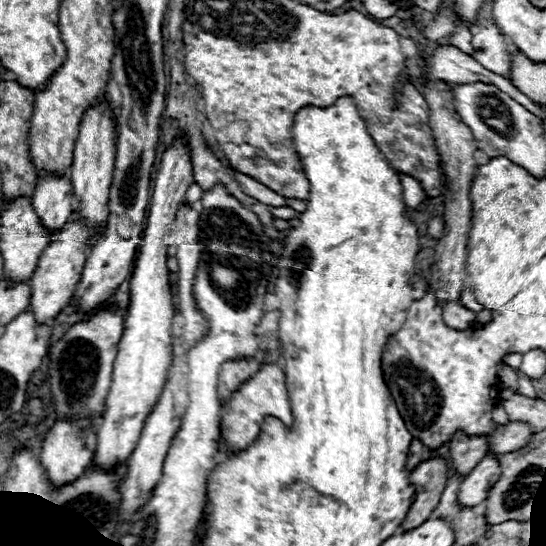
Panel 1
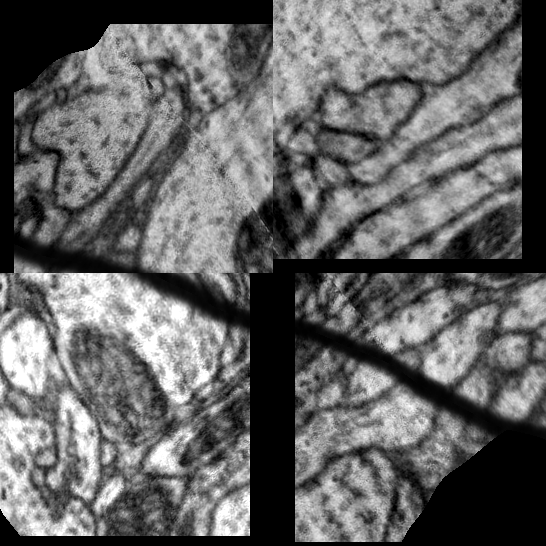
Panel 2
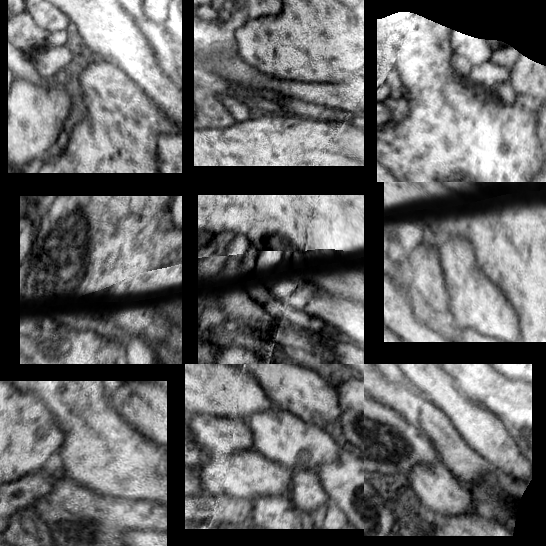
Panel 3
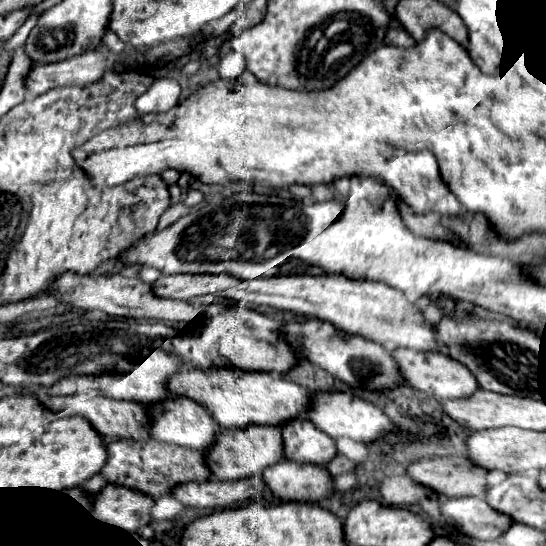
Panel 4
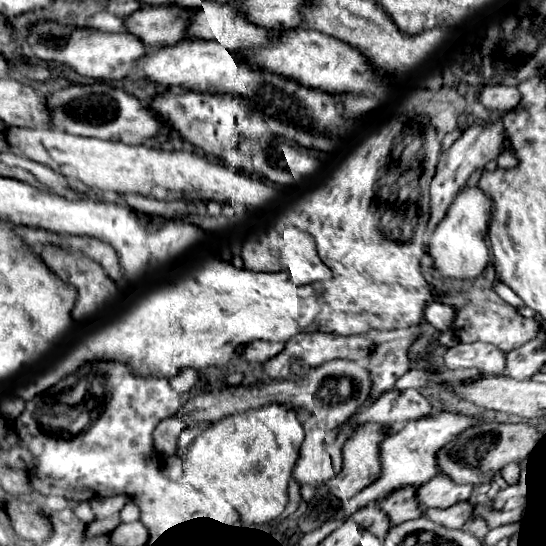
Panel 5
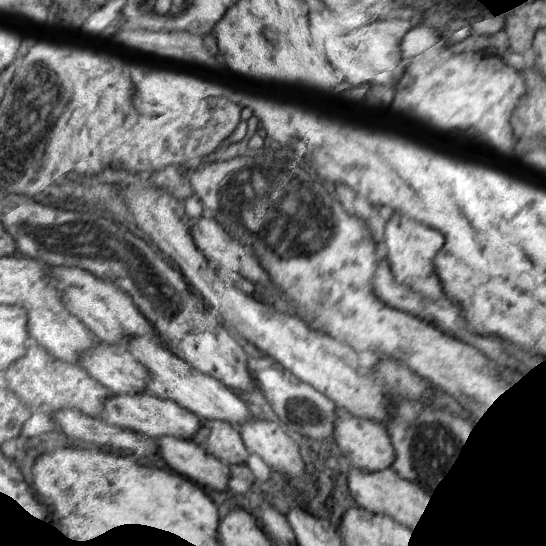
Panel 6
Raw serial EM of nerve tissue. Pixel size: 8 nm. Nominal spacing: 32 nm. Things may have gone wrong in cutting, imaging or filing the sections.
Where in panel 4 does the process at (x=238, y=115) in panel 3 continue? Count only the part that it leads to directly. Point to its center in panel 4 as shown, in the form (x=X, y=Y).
(x=162, y=96)

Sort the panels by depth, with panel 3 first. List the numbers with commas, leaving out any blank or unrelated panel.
3, 2, 1, 5, 6, 4

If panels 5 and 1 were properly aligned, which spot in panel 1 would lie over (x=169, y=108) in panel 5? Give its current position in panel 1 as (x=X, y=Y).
(x=92, y=295)

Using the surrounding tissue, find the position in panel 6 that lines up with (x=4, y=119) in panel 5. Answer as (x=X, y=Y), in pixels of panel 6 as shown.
(x=387, y=437)

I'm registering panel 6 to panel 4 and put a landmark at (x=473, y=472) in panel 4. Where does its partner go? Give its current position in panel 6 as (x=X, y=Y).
(x=328, y=538)

